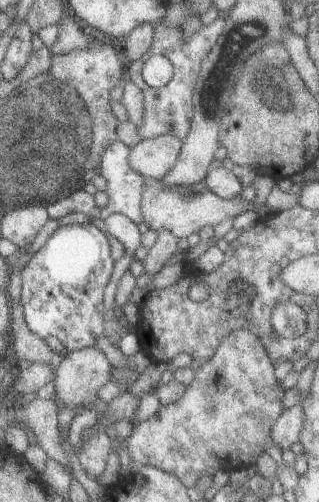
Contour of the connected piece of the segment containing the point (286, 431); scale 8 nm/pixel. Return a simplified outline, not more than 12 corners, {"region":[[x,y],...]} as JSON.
{"region":[[299,403],[285,408],[271,424],[270,441],[280,449],[298,441]]}

